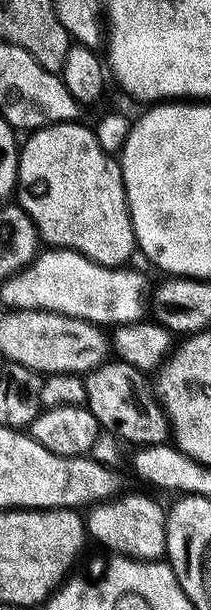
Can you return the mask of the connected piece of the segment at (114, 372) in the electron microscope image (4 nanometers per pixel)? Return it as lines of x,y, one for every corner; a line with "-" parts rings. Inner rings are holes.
112,360
106,366
86,375
87,409
97,416
100,427
116,434
123,442
132,442
132,447
161,446
168,441
169,423
162,404
150,385
143,386
144,375
122,360

